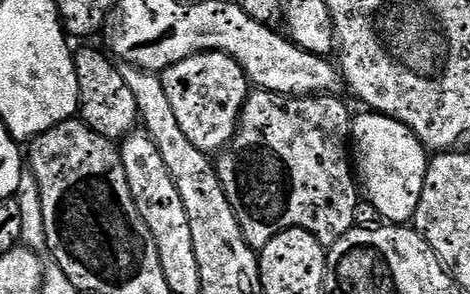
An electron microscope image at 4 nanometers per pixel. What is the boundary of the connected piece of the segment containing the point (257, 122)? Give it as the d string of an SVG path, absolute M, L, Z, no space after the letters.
M258 89L248 94L235 136L218 156L217 174L250 247L262 249L273 236L296 227L317 237L324 249L330 249L345 232L356 226L361 191L349 158L353 111L341 100L339 95L291 98Z

